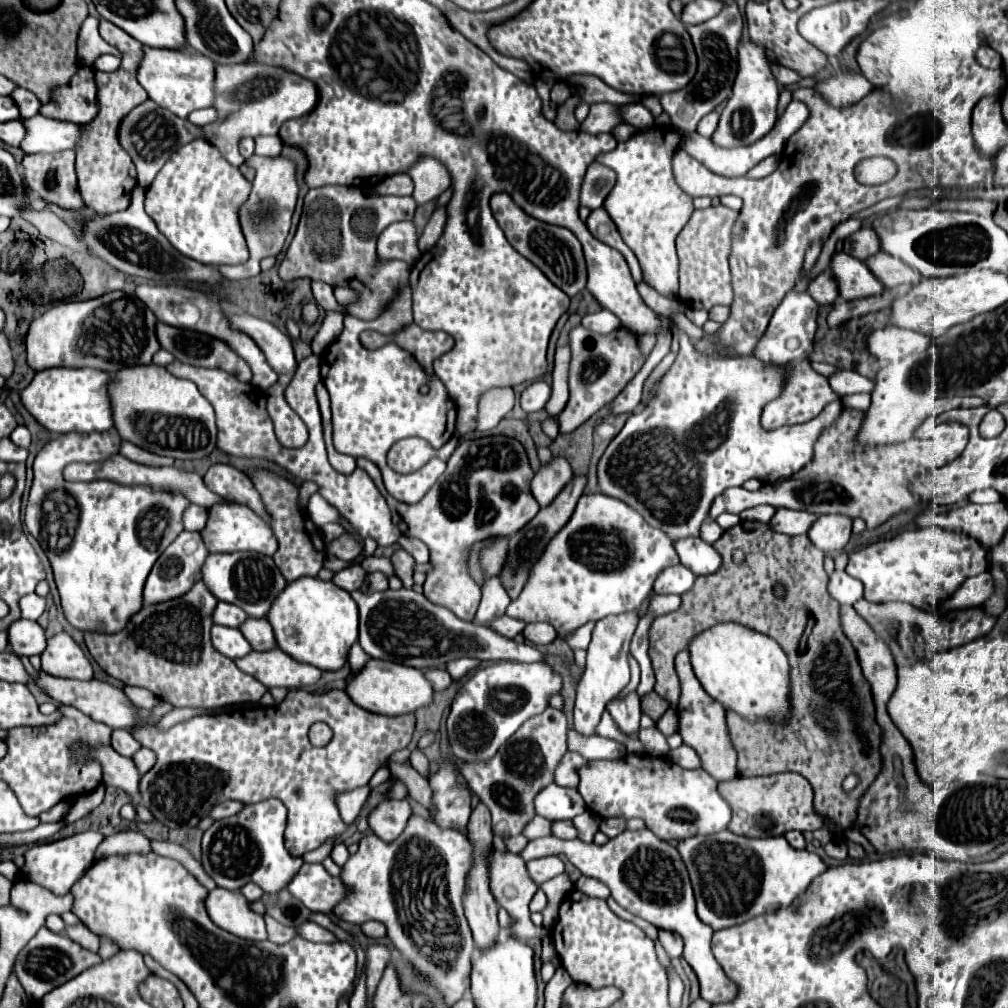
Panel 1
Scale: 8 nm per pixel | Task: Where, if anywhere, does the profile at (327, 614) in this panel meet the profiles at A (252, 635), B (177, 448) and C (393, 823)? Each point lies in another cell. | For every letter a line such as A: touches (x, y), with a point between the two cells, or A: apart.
A: touches (272, 629)
B: apart
C: apart

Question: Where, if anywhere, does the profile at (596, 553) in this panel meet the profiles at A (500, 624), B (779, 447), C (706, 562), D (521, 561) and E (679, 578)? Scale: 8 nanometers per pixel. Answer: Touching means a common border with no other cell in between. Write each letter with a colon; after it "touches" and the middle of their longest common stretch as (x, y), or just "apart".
A: touches (517, 617)
B: touches (639, 514)
C: touches (676, 552)
D: touches (546, 548)
E: touches (659, 573)

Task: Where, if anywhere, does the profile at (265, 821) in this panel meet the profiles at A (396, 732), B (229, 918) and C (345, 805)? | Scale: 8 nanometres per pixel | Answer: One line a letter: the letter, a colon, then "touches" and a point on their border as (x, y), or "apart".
A: touches (285, 825)
B: touches (228, 888)
C: apart

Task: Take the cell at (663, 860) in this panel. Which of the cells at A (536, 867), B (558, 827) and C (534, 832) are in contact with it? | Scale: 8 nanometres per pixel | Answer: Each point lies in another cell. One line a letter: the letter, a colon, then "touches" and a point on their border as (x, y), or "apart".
A: touches (544, 856)
B: touches (564, 838)
C: touches (540, 837)

